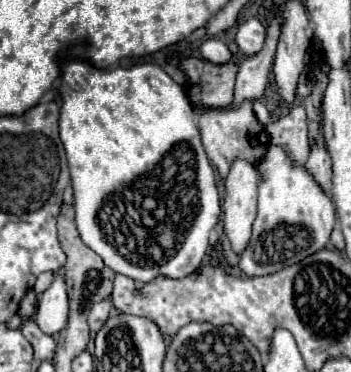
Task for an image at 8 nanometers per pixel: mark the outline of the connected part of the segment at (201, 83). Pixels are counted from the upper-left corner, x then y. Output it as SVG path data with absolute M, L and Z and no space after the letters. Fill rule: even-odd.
M183 57L179 67L187 77L187 97L195 107L225 109L231 105L235 75L239 71L237 63L215 65L197 57Z

